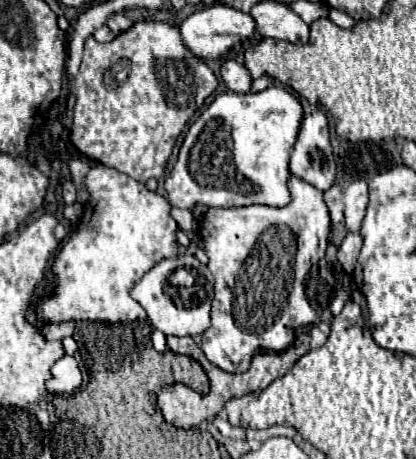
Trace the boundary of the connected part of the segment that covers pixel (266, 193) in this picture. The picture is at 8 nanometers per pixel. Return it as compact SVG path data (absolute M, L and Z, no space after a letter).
M271 85L259 93L221 93L217 99L199 115L199 119L189 127L183 145L179 149L177 161L171 173L165 179L167 199L173 207L191 209L197 203L207 207L245 207L245 205L269 205L285 207L291 201L287 181L289 173L289 155L297 141L297 133L303 119L303 107L299 99L283 87Z

